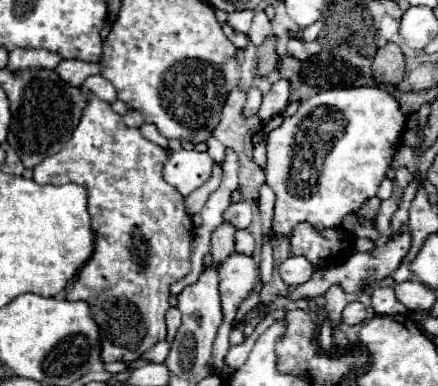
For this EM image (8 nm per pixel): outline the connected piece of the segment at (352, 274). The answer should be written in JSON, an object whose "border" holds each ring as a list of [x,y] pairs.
{"border":[[[401,234],[401,236],[393,236],[383,248],[373,248],[371,252],[353,252],[345,262],[341,264],[331,264],[327,270],[321,270],[317,268],[317,272],[313,274],[313,280],[297,286],[297,288],[291,288],[291,300],[297,300],[297,298],[313,298],[313,296],[323,296],[325,294],[325,288],[329,288],[329,284],[341,284],[345,288],[345,292],[357,292],[361,290],[365,284],[375,284],[383,278],[387,278],[397,266],[399,262],[403,260],[403,256],[407,254],[411,246],[411,238],[409,234]]]}

